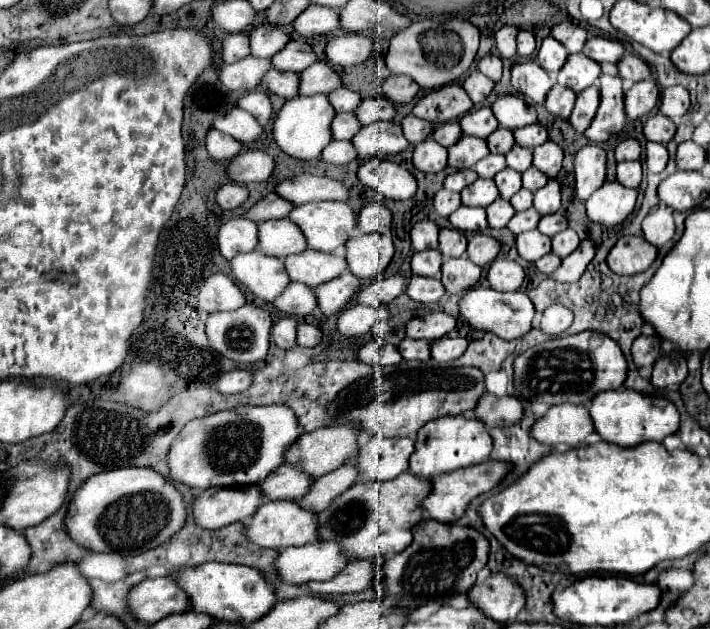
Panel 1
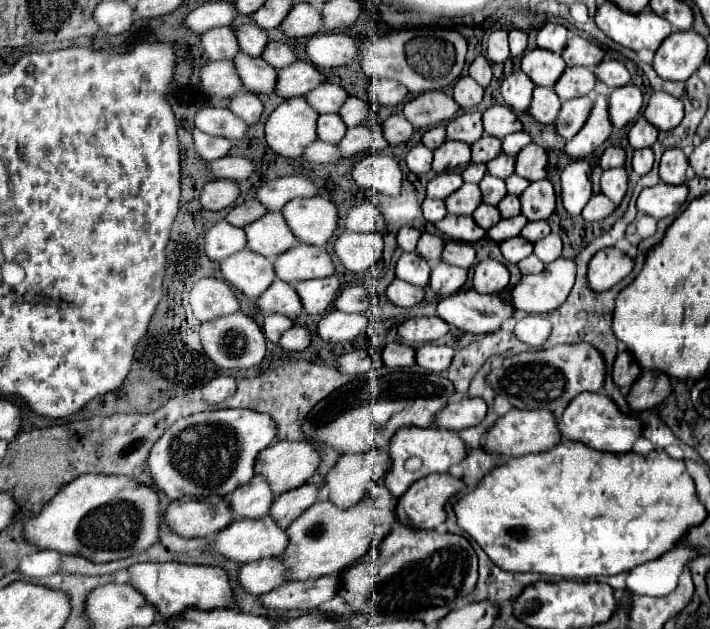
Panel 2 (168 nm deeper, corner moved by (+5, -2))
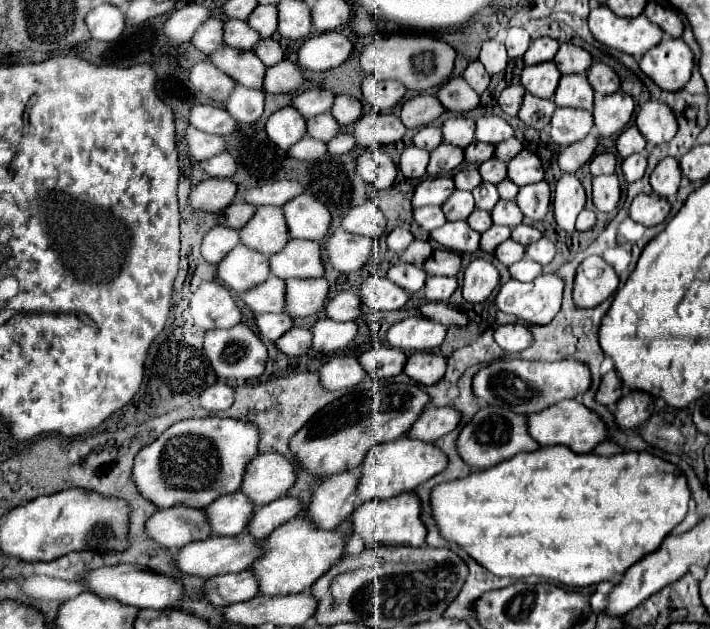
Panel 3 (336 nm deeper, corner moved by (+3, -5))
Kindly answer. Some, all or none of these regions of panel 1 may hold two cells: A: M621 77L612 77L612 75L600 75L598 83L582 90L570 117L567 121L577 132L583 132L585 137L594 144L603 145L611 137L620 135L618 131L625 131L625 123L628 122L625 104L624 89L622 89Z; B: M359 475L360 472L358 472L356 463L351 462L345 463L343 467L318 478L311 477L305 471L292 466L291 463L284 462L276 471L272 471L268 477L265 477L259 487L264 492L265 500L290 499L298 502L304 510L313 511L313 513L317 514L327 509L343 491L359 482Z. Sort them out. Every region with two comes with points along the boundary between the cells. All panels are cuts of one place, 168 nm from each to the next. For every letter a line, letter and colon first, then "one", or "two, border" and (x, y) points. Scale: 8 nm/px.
A: two, border (598, 83), (599, 105), (590, 124), (582, 131)
B: two, border (315, 478), (307, 493), (296, 501)

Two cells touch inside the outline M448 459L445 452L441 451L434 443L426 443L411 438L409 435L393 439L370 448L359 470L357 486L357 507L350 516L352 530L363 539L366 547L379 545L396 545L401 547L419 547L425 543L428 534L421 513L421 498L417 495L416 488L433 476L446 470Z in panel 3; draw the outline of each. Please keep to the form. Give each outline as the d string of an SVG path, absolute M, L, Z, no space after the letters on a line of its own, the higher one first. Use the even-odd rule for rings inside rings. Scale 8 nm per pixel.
M409 435L393 439L370 448L359 470L357 486L357 504L373 500L387 500L402 492L416 491L420 484L446 470L448 459L434 443L426 443Z
M408 491L387 500L357 504L350 520L352 520L353 533L363 539L366 547L379 545L419 547L425 543L428 534L421 515L421 498L417 495L417 491Z

